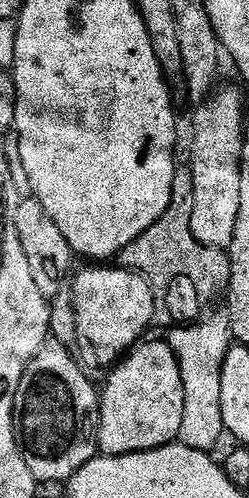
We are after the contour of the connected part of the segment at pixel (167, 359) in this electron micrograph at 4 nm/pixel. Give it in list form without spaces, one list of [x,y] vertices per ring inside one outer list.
[[[164,339],[138,343],[112,369],[105,389],[100,389],[101,423],[97,446],[104,455],[126,456],[172,444],[183,426],[183,378],[173,348]]]

